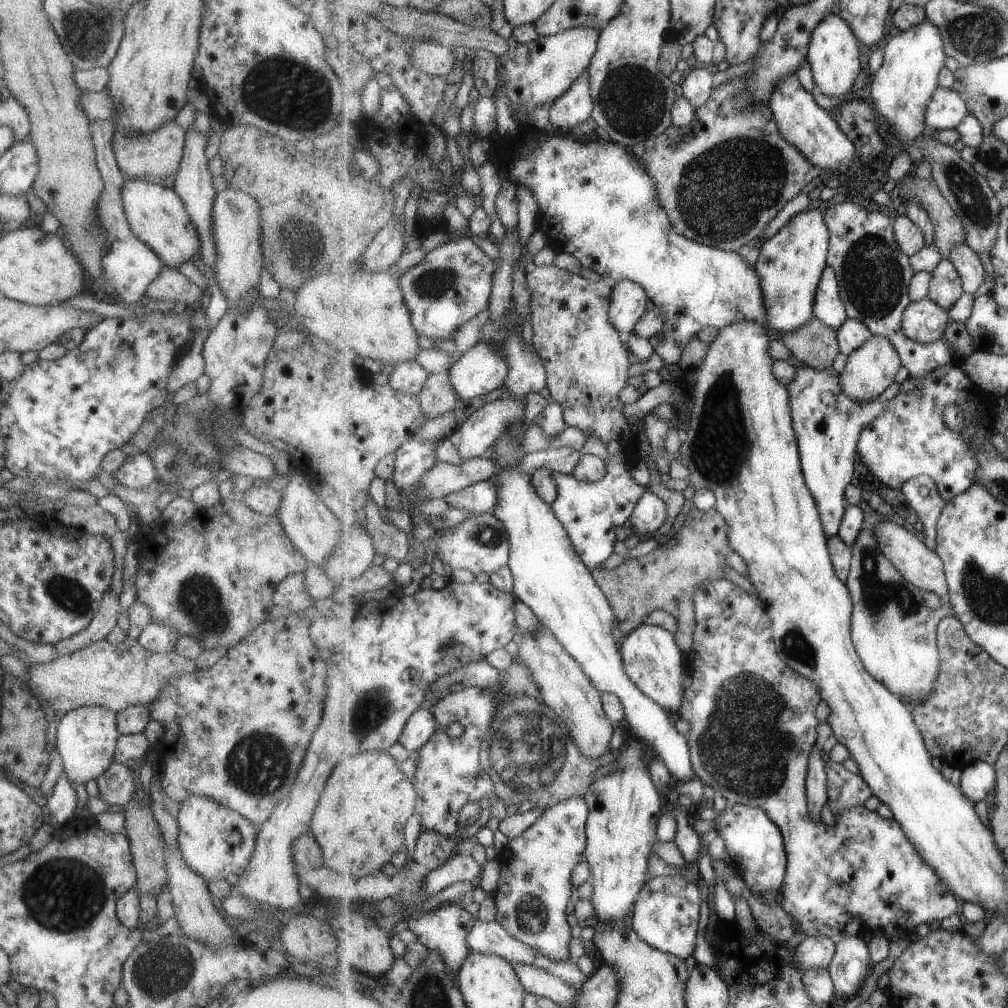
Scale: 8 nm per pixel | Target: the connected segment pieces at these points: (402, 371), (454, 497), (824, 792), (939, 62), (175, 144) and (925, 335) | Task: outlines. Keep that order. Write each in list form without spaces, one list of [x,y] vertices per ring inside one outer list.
[[[415,360],[396,365],[387,380],[395,390],[418,395],[423,390],[429,375],[429,372]]]
[[[485,480],[451,493],[445,498],[448,506],[463,510],[469,515],[491,513],[497,506],[499,488],[493,480]]]
[[[817,744],[810,757],[806,789],[808,790],[809,814],[815,822],[821,822],[821,814],[825,804],[828,804],[828,774],[826,762],[821,754],[826,754],[822,746]]]
[[[930,19],[921,26],[900,32],[884,48],[884,60],[880,69],[870,77],[870,96],[877,112],[887,120],[891,134],[900,143],[911,144],[923,137],[928,130],[925,112],[940,86],[940,72],[948,54],[940,27]]]
[[[177,121],[169,122],[167,126],[161,126],[153,132],[145,134],[131,134],[125,136],[121,130],[113,133],[111,148],[115,156],[118,169],[131,176],[132,179],[141,176],[155,176],[156,178],[166,178],[175,176],[179,170],[179,162],[183,158],[184,130],[178,125]]]
[[[927,297],[906,308],[902,325],[911,340],[929,345],[944,337],[951,321],[949,311]]]

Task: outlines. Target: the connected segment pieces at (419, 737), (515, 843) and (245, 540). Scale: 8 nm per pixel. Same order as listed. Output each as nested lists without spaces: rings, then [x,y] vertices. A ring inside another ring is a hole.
[[[420,708],[409,719],[404,732],[401,733],[400,744],[407,750],[418,751],[425,746],[437,730],[437,718],[432,709]]]
[[[569,798],[559,801],[557,806],[544,810],[540,816],[521,836],[508,841],[501,841],[497,858],[503,865],[502,876],[493,894],[497,904],[497,922],[506,928],[513,938],[537,948],[541,954],[553,960],[570,958],[569,942],[571,942],[571,924],[567,920],[567,904],[575,896],[573,886],[573,870],[579,862],[585,860],[588,847],[586,824],[589,816],[589,805],[584,798]]]
[[[220,499],[220,501],[213,506],[196,509],[195,516],[189,518],[183,526],[163,528],[163,524],[164,521],[157,523],[146,535],[140,533],[136,535],[135,539],[139,546],[139,558],[141,558],[141,560],[139,560],[139,568],[137,568],[137,572],[133,574],[136,600],[149,608],[151,621],[161,622],[161,624],[169,626],[169,628],[173,628],[173,630],[177,630],[179,637],[191,636],[191,638],[199,638],[205,650],[216,649],[219,648],[219,646],[229,649],[231,646],[237,644],[241,638],[245,638],[245,635],[249,634],[259,623],[267,620],[267,614],[272,605],[273,592],[277,584],[287,575],[303,572],[307,568],[308,562],[301,556],[297,548],[293,546],[289,538],[287,538],[277,517],[265,516],[256,513],[254,510],[249,510],[249,507],[245,506],[239,499],[235,499],[234,501]]]

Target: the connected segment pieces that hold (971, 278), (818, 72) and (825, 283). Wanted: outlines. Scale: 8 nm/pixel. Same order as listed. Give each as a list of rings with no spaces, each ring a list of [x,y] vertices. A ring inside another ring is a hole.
[[[959,244],[948,255],[957,267],[963,280],[964,292],[975,294],[985,282],[985,266],[979,254],[967,244]]]
[[[829,14],[815,29],[809,48],[808,62],[814,72],[818,90],[835,98],[843,98],[853,92],[857,76],[863,72],[860,40],[848,22],[840,15]]]
[[[831,266],[824,270],[814,309],[815,317],[831,328],[839,330],[848,321],[844,299],[841,298],[840,281]]]

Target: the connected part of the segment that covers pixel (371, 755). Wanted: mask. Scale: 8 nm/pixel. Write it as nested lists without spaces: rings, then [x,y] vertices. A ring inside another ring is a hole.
[[[387,751],[363,752],[336,762],[313,810],[309,832],[320,846],[325,867],[335,870],[337,874],[363,878],[379,872],[399,852],[405,840],[405,824],[416,813],[417,806],[417,788],[412,779],[401,772],[399,765],[400,762]]]

